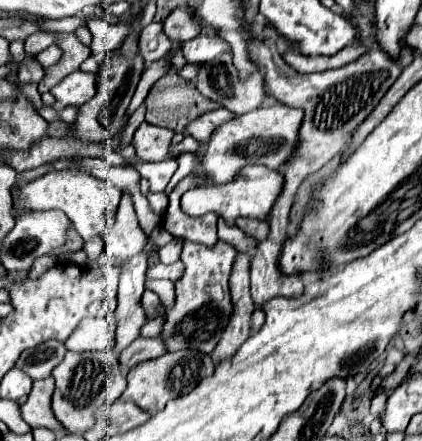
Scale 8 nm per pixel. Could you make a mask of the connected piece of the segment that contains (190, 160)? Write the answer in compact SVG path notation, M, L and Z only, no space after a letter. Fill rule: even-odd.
M179 153L179 155L177 155L177 163L179 163L179 169L175 171L175 175L173 175L169 187L165 189L165 193L171 193L171 189L173 189L185 175L197 171L197 167L199 167L199 153Z

